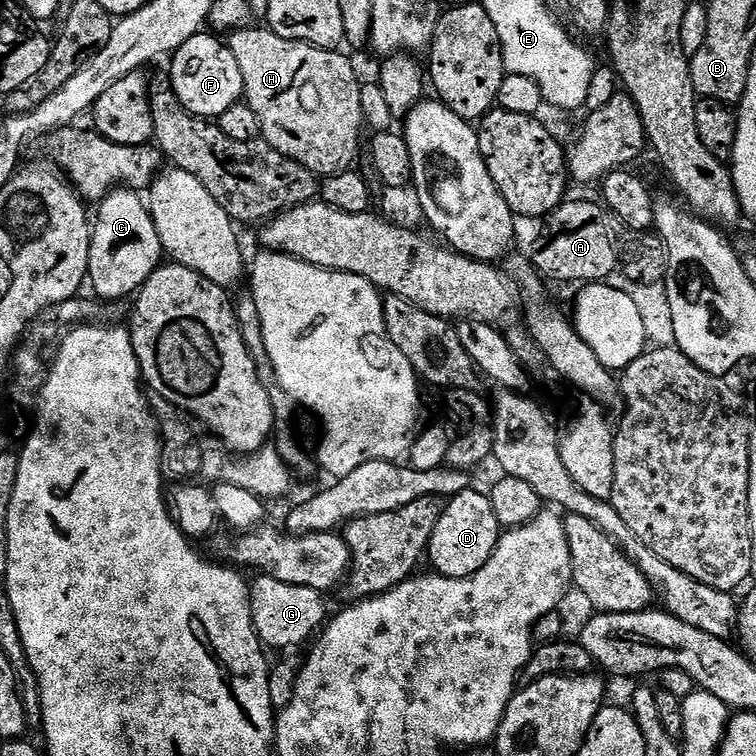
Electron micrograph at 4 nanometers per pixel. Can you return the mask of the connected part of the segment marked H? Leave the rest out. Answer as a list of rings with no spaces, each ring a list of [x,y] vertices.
[[[267,26],[242,28],[227,37],[228,49],[238,58],[242,70],[243,99],[258,114],[262,122],[261,137],[286,158],[306,166],[317,177],[337,176],[349,171],[360,152],[360,131],[365,131],[362,114],[362,81],[356,77],[356,68],[343,56],[343,51],[315,48],[312,44],[278,38]]]

